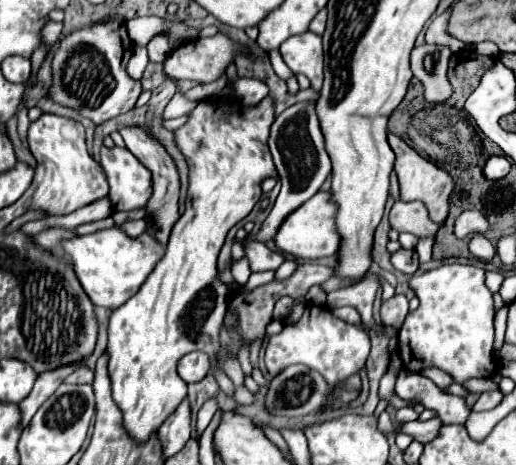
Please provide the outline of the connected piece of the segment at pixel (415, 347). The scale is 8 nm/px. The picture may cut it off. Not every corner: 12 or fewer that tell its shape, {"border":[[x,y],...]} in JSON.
{"border":[[485,269],[413,275],[419,309],[399,331],[405,369],[491,377]]}

